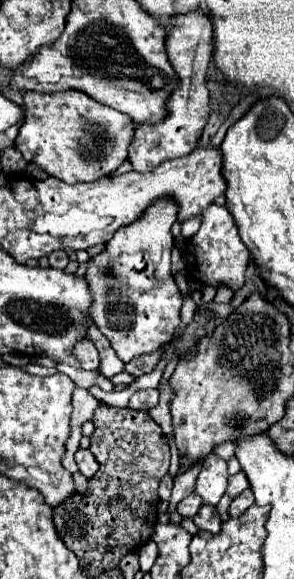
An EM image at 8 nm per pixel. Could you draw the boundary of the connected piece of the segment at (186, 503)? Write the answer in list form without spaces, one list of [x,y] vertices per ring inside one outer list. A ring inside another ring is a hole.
[[[190,493],[186,499],[178,503],[178,513],[182,517],[194,517],[194,513],[202,507],[202,497],[198,493]]]

